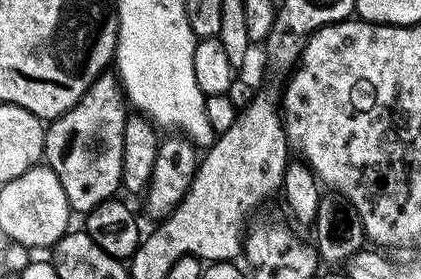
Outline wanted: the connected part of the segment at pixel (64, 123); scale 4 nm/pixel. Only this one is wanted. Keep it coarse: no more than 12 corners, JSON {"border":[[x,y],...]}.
{"border":[[102,74],[45,130],[74,213],[121,185],[127,101]]}

